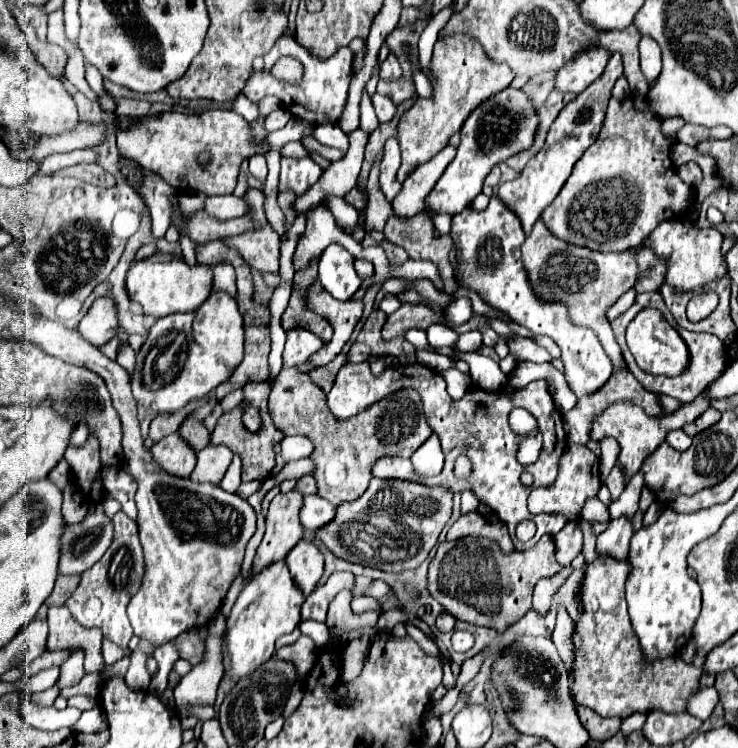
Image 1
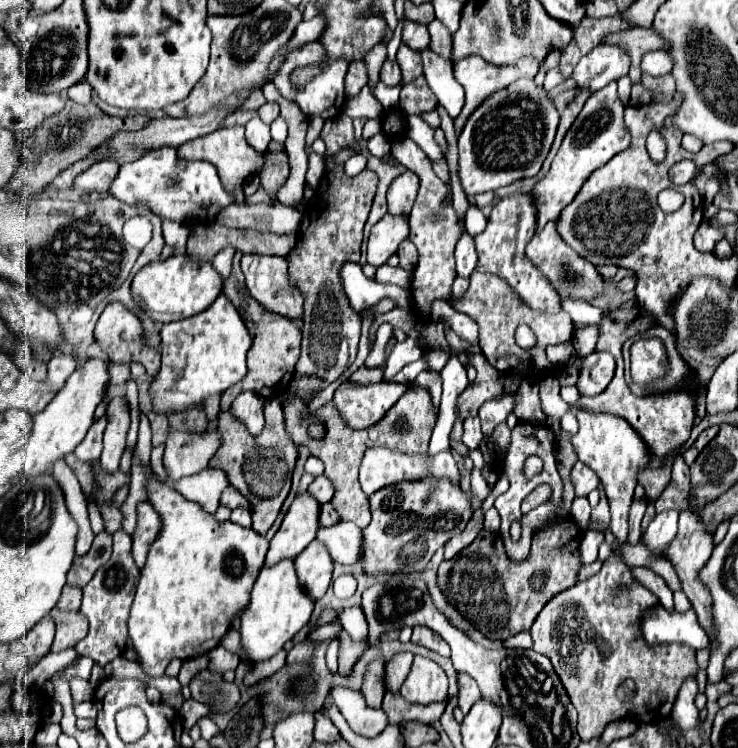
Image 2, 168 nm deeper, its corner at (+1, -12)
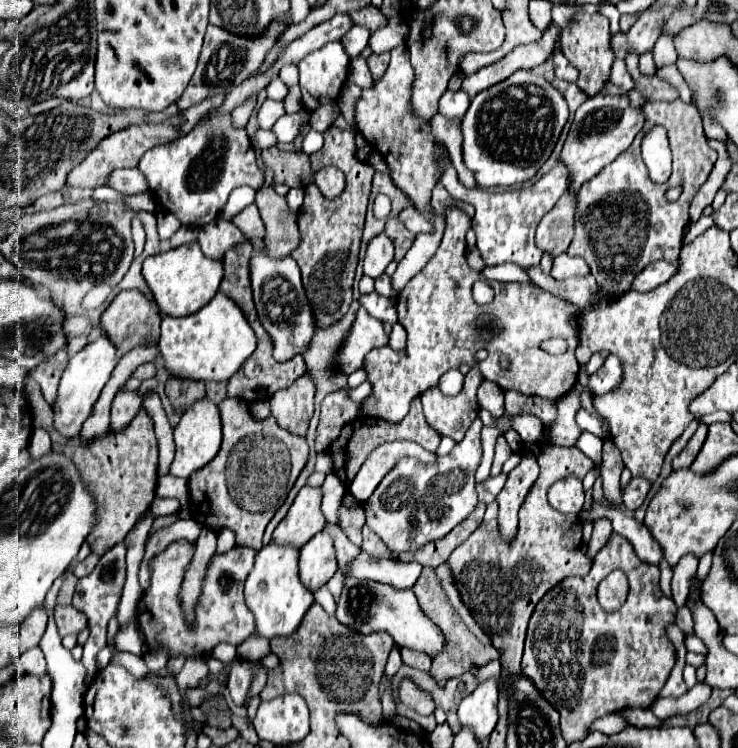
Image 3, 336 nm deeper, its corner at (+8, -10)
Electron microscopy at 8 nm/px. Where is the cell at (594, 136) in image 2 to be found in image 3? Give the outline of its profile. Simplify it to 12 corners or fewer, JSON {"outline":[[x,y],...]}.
{"outline":[[626,96],[580,104],[558,160],[568,194],[632,144],[644,116]]}

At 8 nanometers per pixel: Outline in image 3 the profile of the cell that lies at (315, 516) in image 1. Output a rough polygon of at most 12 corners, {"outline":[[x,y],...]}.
{"outline":[[364,550],[348,564],[354,578],[410,588],[418,562],[374,560]]}

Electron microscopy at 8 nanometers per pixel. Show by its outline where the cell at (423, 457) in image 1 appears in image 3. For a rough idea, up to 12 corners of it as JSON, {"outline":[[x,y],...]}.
{"outline":[[448,370],[438,388],[444,396],[456,396],[464,382],[460,370]]}

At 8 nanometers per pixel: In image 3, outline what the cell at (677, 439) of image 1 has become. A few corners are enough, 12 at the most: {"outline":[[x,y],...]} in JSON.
{"outline":[[683,556],[673,570],[672,598],[686,604],[699,560]]}

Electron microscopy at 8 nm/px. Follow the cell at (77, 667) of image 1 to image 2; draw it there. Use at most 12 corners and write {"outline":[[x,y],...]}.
{"outline":[[71,678],[69,685],[75,704],[93,698],[89,682]]}

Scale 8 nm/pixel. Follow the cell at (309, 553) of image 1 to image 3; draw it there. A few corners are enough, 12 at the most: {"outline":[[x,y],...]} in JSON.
{"outline":[[328,534],[300,548],[300,582],[316,592],[336,572]]}

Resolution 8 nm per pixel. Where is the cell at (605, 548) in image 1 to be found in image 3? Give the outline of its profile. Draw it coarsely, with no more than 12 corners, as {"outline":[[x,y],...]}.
{"outline":[[642,478],[622,488],[626,510],[638,510],[650,490]]}

